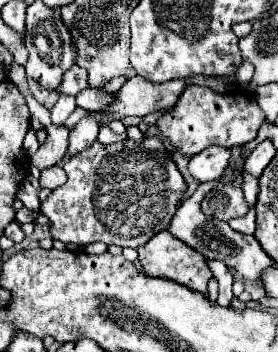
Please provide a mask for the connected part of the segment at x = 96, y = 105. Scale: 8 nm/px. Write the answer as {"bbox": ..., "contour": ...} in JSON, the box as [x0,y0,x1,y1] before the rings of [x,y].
{"bbox":[77,88,115,110],"contour":[[[87,88],[83,92],[77,94],[77,106],[79,108],[85,108],[85,110],[103,110],[103,106],[107,106],[107,102],[111,102],[115,94],[103,94],[101,90],[97,88]]]}

